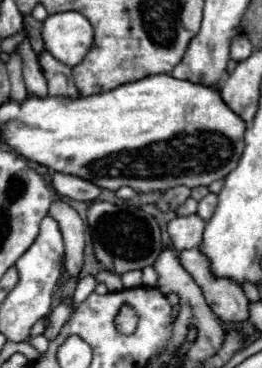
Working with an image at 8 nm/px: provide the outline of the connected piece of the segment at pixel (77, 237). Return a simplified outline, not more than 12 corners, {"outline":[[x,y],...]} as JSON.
{"outline":[[57,199],[49,215],[59,223],[65,243],[67,277],[83,265],[85,223]]}

